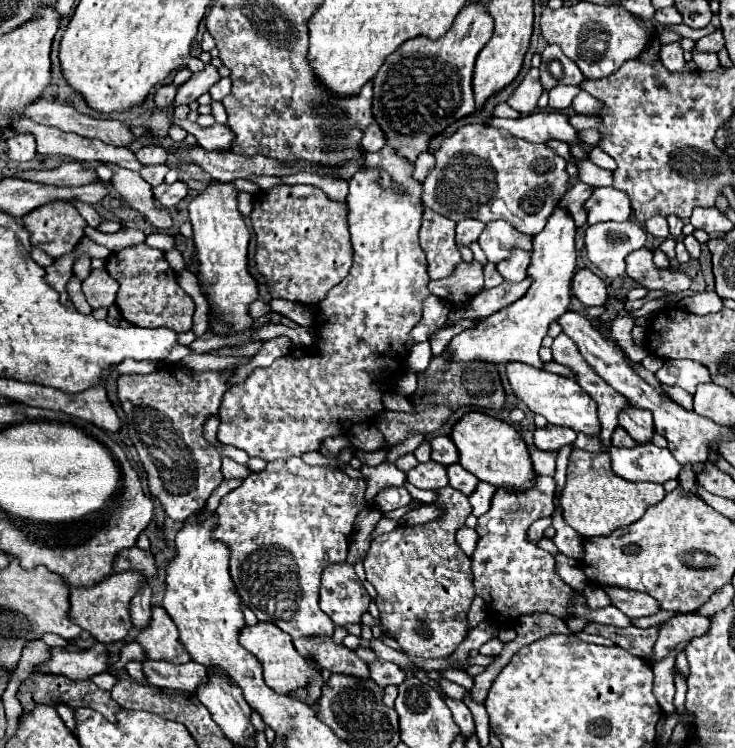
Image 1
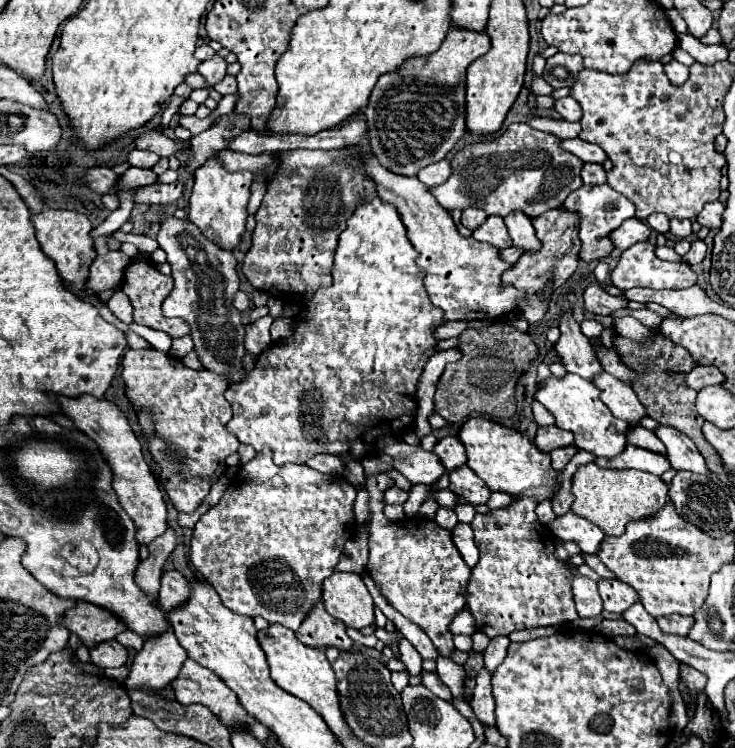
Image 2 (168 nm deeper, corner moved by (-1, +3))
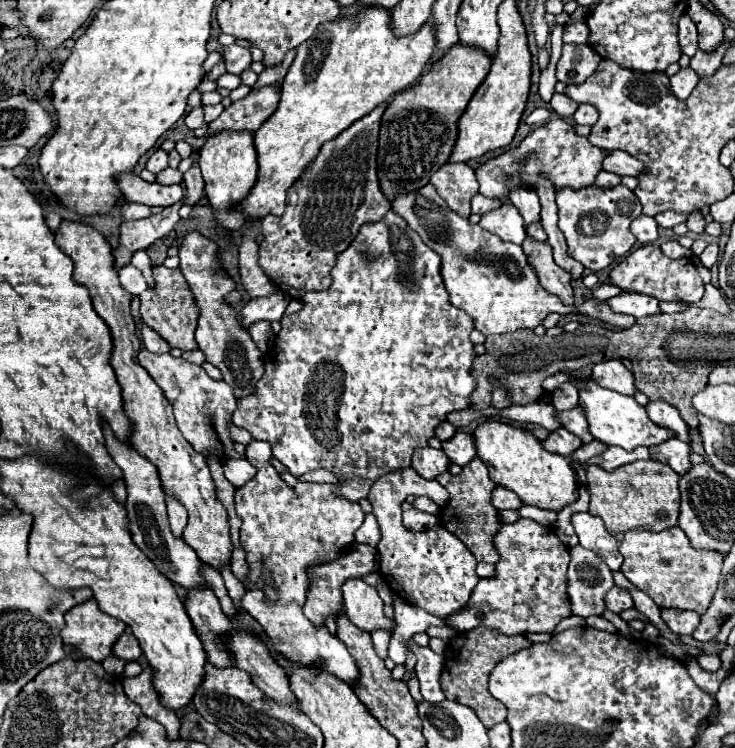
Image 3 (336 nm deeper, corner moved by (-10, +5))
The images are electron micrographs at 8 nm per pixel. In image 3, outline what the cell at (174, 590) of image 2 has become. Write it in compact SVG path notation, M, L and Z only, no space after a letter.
M190 591L186 613L206 649L208 663L212 663L212 667L234 667L236 663L228 659L228 651L216 643L216 635L228 635L228 631L234 629L232 621L222 613L216 595L212 591Z

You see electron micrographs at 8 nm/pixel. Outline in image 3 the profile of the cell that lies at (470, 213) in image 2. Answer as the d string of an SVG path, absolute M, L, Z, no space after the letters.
M480 193L472 197L472 213L478 213L478 215L484 215L486 211L492 211L500 205L502 205L500 199L490 199L490 197L484 197Z

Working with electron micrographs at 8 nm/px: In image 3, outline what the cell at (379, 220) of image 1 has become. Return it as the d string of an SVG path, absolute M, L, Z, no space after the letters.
M388 211L382 221L364 225L360 229L360 233L350 243L350 247L338 255L336 267L332 269L332 285L326 291L304 293L300 301L304 303L300 311L292 315L284 315L280 319L282 329L276 335L272 351L264 355L266 371L258 381L258 389L254 395L238 399L238 407L232 415L232 421L238 427L250 431L254 439L268 441L272 445L272 455L278 461L282 461L294 477L300 477L312 469L328 469L338 477L338 483L340 483L338 495L344 499L360 501L368 497L372 481L376 481L380 475L410 467L410 457L414 449L428 447L428 439L434 437L434 429L446 421L448 413L466 409L470 405L470 395L476 389L476 379L472 377L472 361L476 357L476 351L474 351L474 343L470 341L474 323L464 311L452 307L448 289L440 275L440 257L428 245L424 245L420 235L412 231L408 223L394 211Z

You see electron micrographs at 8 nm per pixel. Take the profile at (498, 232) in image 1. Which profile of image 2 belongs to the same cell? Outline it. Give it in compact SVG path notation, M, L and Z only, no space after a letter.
M491 215L485 219L485 223L481 227L477 227L473 231L473 237L477 241L483 241L483 243L489 243L497 249L505 249L505 247L511 247L511 237L507 233L507 227L503 223L503 217L499 215Z

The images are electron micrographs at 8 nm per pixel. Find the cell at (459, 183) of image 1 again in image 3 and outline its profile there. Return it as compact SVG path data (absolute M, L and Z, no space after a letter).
M556 117L556 119L548 121L546 125L538 127L536 131L532 131L520 143L520 147L510 149L510 151L502 153L500 157L484 163L476 171L476 177L480 183L480 193L486 197L496 197L496 199L506 199L508 191L512 191L516 181L526 181L534 187L536 179L540 175L546 175L548 179L552 179L556 189L560 189L560 187L580 189L580 187L594 183L598 171L602 169L604 157L606 157L606 151L592 147L592 143L586 137L576 135L574 127L568 121Z

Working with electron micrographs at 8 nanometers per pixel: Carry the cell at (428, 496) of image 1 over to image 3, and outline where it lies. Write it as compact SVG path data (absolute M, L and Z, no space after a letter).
M523 505L516 512L520 517L533 519L546 527L554 525L557 520L555 511L540 509L536 506Z

